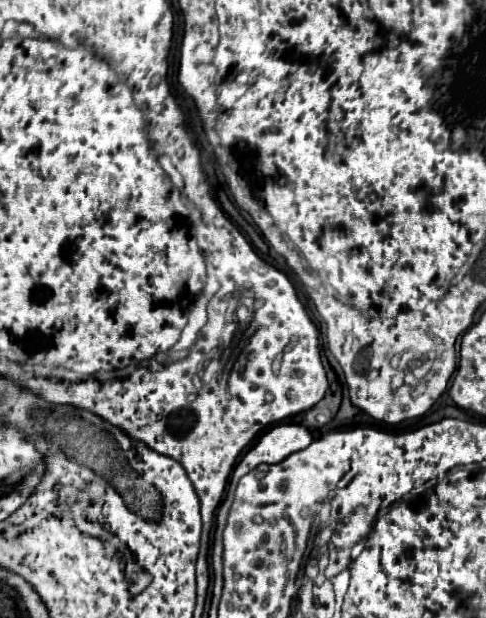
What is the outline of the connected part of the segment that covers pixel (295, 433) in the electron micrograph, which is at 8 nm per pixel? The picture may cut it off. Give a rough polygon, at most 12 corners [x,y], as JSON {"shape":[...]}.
{"shape":[[302,424],[265,431],[234,467],[215,519],[227,519],[234,491],[261,463],[279,463],[313,437]]}

